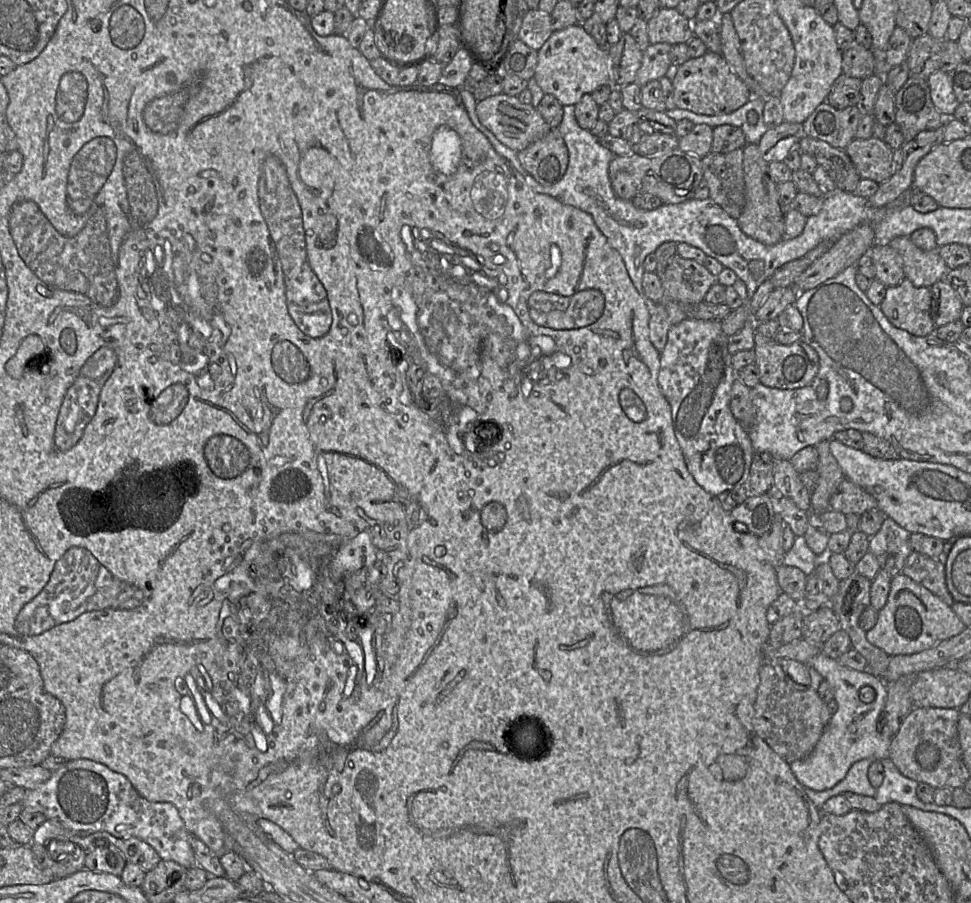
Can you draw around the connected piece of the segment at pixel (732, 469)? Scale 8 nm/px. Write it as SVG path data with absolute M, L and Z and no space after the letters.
M687 317L680 323L671 325L666 345L660 355L658 373L658 384L671 405L675 436L688 471L698 485L714 496L746 485L755 455L748 428L734 417L730 409L731 389L734 381L738 379L738 371L732 365L728 338L722 331L721 321Z

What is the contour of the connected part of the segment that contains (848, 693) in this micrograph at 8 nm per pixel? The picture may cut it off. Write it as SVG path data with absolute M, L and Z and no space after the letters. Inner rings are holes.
M822 652L811 659L809 667L818 671L831 685L838 710L831 716L813 751L807 757L790 763L790 768L804 788L823 791L843 780L857 761L864 758L889 758L892 738L882 735L878 730L878 720L888 695L888 683L871 671L848 668ZM864 686L870 686L876 691L876 698L871 703L860 699L859 692Z

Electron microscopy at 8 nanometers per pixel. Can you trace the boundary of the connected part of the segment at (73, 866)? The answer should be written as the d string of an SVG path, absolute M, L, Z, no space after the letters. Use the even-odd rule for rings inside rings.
M51 839L44 844L31 842L30 848L37 866L46 874L51 874L53 880L65 878L84 868L86 852L69 840ZM49 846L59 846L59 853L56 853L56 859L50 857Z

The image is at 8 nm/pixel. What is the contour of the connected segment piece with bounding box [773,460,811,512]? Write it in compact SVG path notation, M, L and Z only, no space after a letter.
M777 460L774 464L774 490L789 499L800 510L811 512L811 495L804 487L798 473L789 460Z

